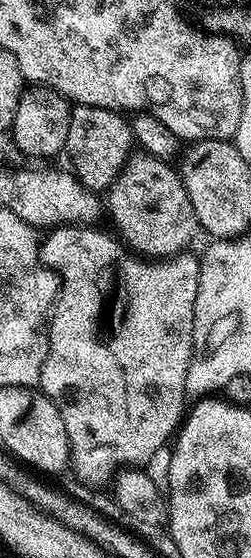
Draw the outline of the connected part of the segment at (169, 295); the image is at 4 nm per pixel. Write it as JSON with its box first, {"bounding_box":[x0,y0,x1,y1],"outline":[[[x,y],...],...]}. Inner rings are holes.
{"bounding_box":[38,225,201,483],"outline":[[[89,225],[57,226],[50,232],[48,239],[41,243],[41,254],[44,264],[52,267],[61,280],[59,298],[49,316],[49,342],[47,356],[41,369],[38,386],[43,394],[48,395],[65,421],[65,433],[71,446],[70,466],[75,467],[75,475],[87,483],[99,483],[102,479],[110,480],[113,472],[124,465],[147,465],[151,458],[168,446],[169,440],[178,432],[181,420],[185,415],[183,399],[188,398],[187,374],[193,358],[193,317],[197,301],[197,285],[201,277],[201,259],[198,254],[180,253],[162,261],[148,261],[129,253],[128,248],[114,234],[106,235],[103,231],[94,231]]]}

